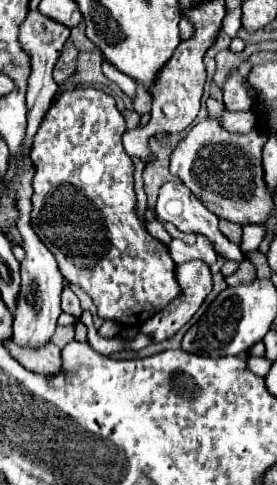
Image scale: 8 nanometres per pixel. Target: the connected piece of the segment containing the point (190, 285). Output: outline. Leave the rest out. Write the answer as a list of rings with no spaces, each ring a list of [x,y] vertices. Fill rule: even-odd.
[[[189,260],[185,264],[179,264],[175,268],[175,278],[181,288],[181,294],[161,312],[157,312],[153,318],[149,318],[141,332],[153,336],[153,340],[161,342],[173,336],[185,322],[191,320],[191,316],[199,310],[201,302],[207,298],[207,294],[213,290],[209,264],[203,260]]]

